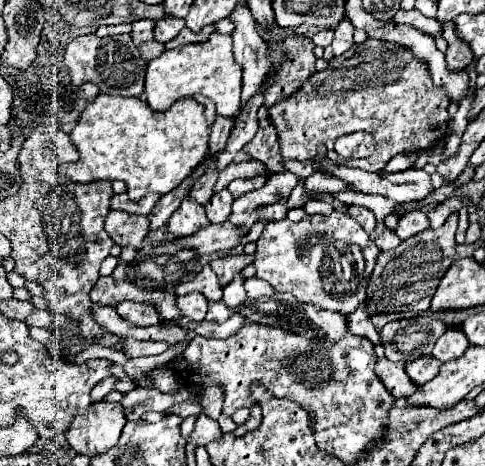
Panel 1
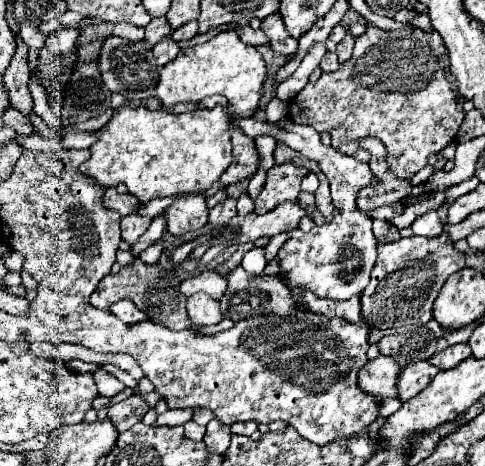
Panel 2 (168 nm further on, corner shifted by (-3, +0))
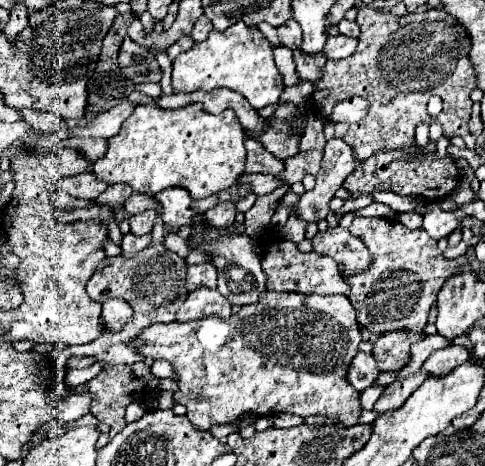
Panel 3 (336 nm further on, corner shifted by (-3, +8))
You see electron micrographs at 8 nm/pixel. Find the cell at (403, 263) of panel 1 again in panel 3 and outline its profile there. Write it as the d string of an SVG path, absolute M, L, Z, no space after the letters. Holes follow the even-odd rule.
M356 216L348 230L352 230L354 236L360 236L364 244L368 244L374 258L368 270L346 280L352 288L348 300L358 312L358 322L376 334L400 328L424 330L424 326L428 324L430 306L434 304L438 290L442 288L446 278L454 276L468 264L466 256L462 254L454 260L448 260L436 248L436 240L432 240L422 228L408 230L404 228L404 224L384 218Z

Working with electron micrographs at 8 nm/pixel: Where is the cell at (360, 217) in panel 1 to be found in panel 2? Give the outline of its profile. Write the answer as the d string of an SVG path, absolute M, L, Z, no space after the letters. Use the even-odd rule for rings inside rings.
M372 138L372 140L364 140L364 146L368 148L368 152L372 152L370 170L374 174L374 182L358 192L358 198L356 198L358 208L366 212L366 210L380 208L384 204L396 204L404 200L406 194L410 194L412 184L410 180L400 180L390 172L384 158L384 144Z

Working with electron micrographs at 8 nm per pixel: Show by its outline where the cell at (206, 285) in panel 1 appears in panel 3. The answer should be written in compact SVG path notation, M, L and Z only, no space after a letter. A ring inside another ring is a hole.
M194 264L194 266L188 266L188 272L186 272L186 288L188 290L194 290L198 286L206 286L206 288L216 288L216 278L218 278L218 272L214 268L214 264Z

